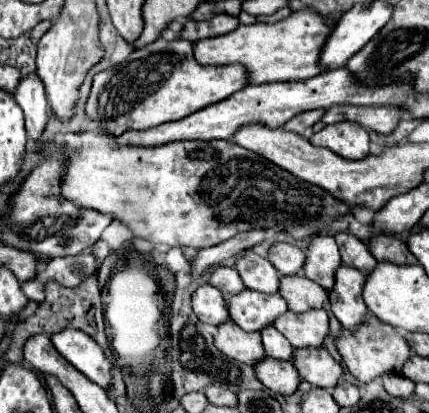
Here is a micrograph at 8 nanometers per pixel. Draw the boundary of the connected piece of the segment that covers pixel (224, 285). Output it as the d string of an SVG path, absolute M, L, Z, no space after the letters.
M216 265L216 269L212 269L212 275L210 275L210 281L208 281L212 287L220 289L222 293L240 293L244 291L244 283L240 281L236 269L230 269L230 267L222 267L222 265Z

